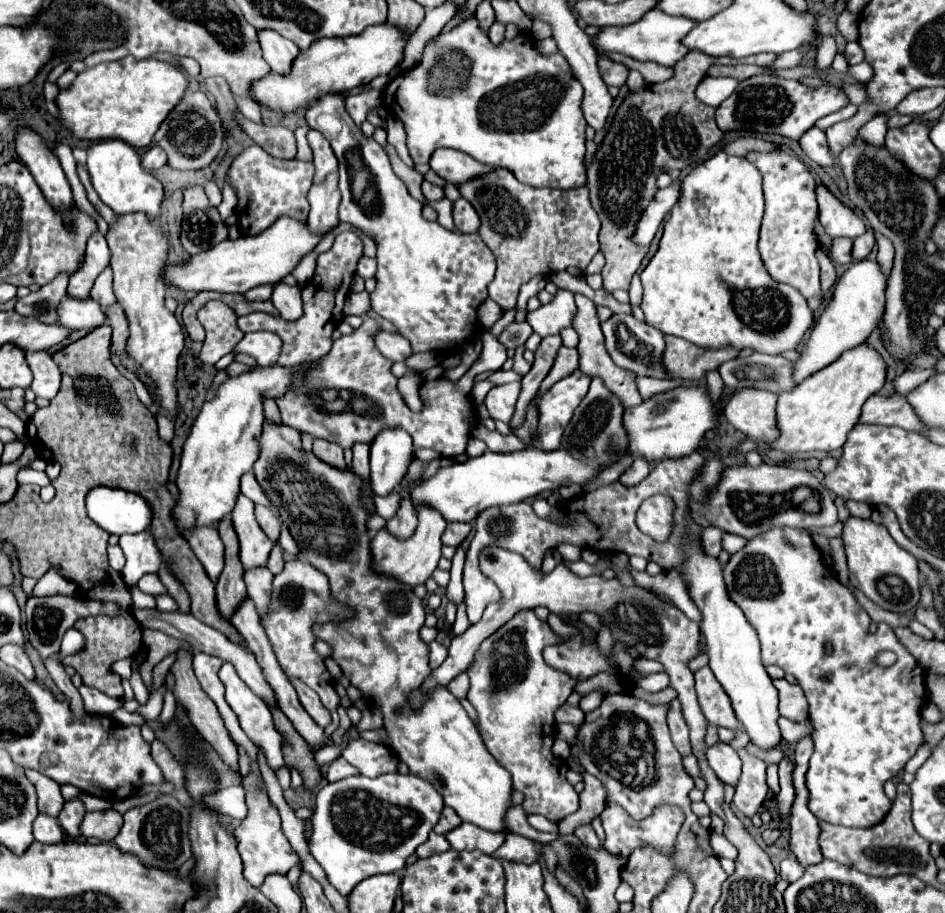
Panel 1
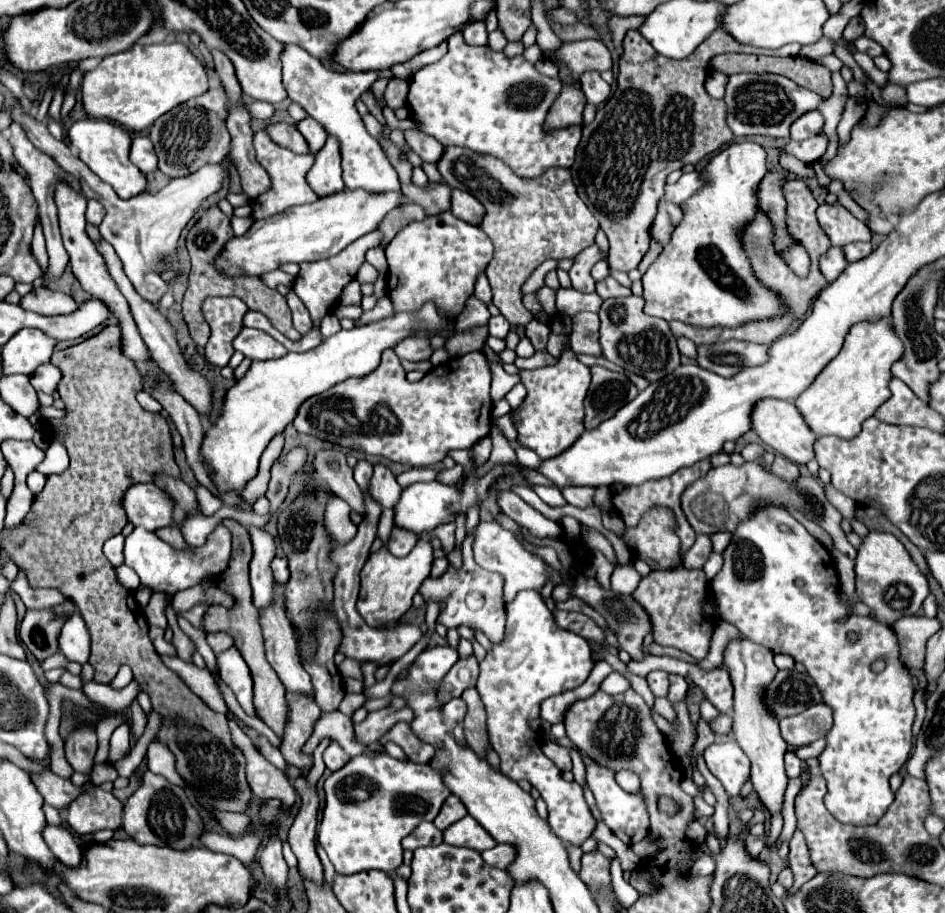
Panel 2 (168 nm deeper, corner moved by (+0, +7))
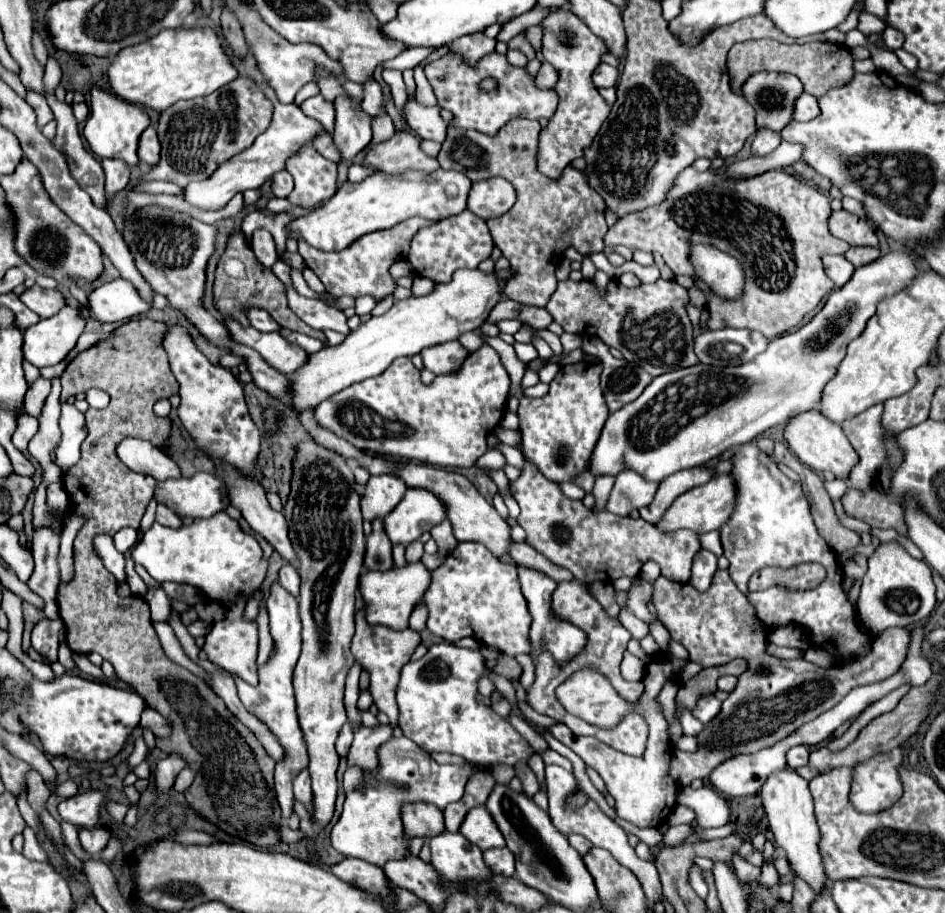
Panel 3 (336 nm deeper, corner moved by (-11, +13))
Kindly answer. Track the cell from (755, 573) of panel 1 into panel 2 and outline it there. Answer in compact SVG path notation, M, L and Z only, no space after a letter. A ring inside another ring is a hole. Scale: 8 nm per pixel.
M766 507L754 513L754 519L738 525L730 545L724 551L724 567L710 581L710 589L716 595L716 603L720 599L718 609L724 621L732 623L742 635L764 645L772 653L784 653L796 663L802 663L806 673L820 689L822 703L832 709L834 725L828 731L826 749L818 755L820 773L828 783L828 793L824 797L826 809L842 823L878 823L894 801L888 779L892 773L898 773L910 755L912 723L916 715L912 703L912 677L900 661L900 647L892 629L888 625L880 625L880 621L872 621L872 617L860 617L850 611L848 603L840 599L836 563L832 561L830 551L816 541L800 521L780 507ZM782 523L792 531L782 533L778 529ZM798 579L802 585L796 585ZM844 615L848 615L846 623L838 623L838 619ZM848 631L858 633L862 639L850 643L846 637ZM878 657L886 659L886 669L882 673L874 673L870 669L870 661Z

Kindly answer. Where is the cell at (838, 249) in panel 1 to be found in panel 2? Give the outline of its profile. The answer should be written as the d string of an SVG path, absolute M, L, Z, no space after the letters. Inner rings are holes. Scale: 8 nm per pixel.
M830 247L822 257L820 257L820 271L824 273L824 277L828 281L834 281L842 271L844 267L848 265L846 257L844 257L844 251L842 247Z

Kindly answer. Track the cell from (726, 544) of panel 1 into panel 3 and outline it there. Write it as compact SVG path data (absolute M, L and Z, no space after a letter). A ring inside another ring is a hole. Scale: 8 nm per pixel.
M711 531L711 533L705 533L705 535L699 535L699 543L701 543L701 549L707 549L707 551L715 553L717 557L723 555L721 541L719 541L719 531Z

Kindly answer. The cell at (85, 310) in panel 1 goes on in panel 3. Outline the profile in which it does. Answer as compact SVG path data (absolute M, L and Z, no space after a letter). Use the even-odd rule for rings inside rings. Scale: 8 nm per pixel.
M33 285L31 289L27 289L19 299L31 311L35 311L41 319L53 317L65 305L65 299L63 299L61 291L57 291L57 289L41 289L39 285Z

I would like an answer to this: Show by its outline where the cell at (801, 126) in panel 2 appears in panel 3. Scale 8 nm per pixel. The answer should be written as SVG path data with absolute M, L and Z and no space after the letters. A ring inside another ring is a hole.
M809 93L799 95L799 99L795 101L795 109L793 109L793 119L795 121L809 121L813 117L819 115L819 107L817 107L817 99Z

